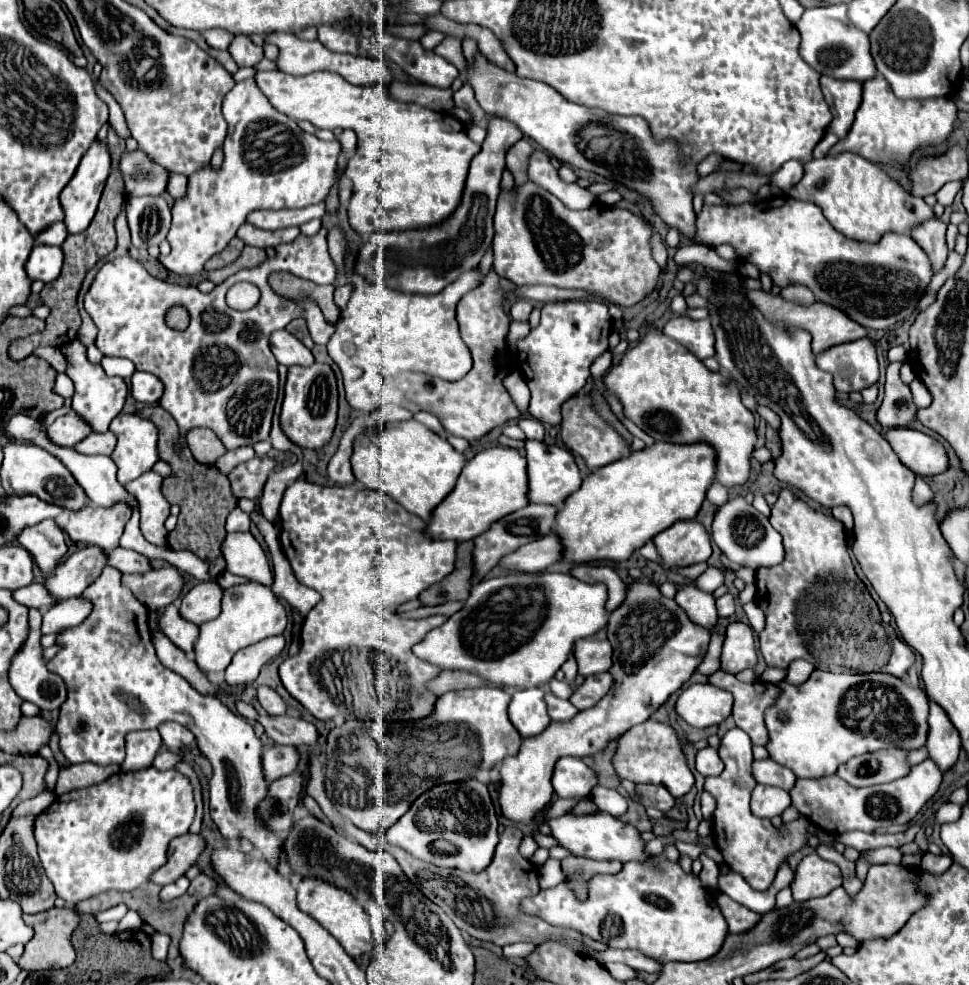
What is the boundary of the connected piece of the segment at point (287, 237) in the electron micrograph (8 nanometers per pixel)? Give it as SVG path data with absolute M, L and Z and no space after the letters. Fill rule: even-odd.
M244 223L238 229L238 237L246 245L254 245L254 247L260 247L260 249L284 245L288 241L294 241L298 235L300 235L298 227L288 227L288 229L278 229L278 231L264 231L264 229L252 227L250 223Z

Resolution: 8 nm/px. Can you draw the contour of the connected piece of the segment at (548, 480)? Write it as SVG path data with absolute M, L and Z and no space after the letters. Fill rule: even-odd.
M526 439L526 461L528 461L528 501L530 503L546 503L546 505L562 507L564 499L570 493L574 493L582 483L582 475L572 453L556 445L550 447L542 441Z

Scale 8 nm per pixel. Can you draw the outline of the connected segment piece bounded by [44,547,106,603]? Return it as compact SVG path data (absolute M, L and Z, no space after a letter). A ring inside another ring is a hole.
M88 547L82 551L76 551L68 561L58 565L54 571L54 577L46 579L44 587L54 597L56 603L62 603L66 599L78 597L104 569L106 559L104 551L98 547Z

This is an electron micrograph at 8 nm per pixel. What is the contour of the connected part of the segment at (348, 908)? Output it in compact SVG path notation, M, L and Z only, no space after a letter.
M302 879L298 883L296 891L298 891L298 895L296 895L298 907L302 907L306 915L316 917L316 921L340 941L340 945L346 949L346 953L350 957L362 955L374 947L372 935L370 935L370 925L368 925L368 915L354 901L354 897L350 893L344 893L342 889L334 889L330 883L324 883L318 879Z

